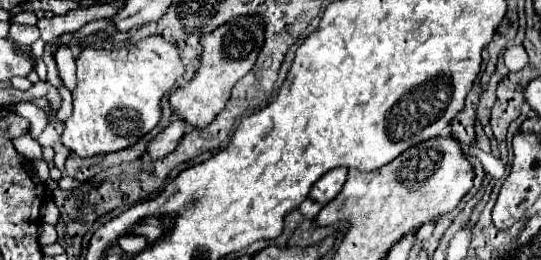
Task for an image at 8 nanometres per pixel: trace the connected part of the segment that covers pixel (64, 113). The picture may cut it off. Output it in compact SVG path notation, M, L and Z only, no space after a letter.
M61 86L59 94L61 94L61 108L59 108L59 112L57 112L55 118L59 122L65 122L71 116L71 92L65 86Z

